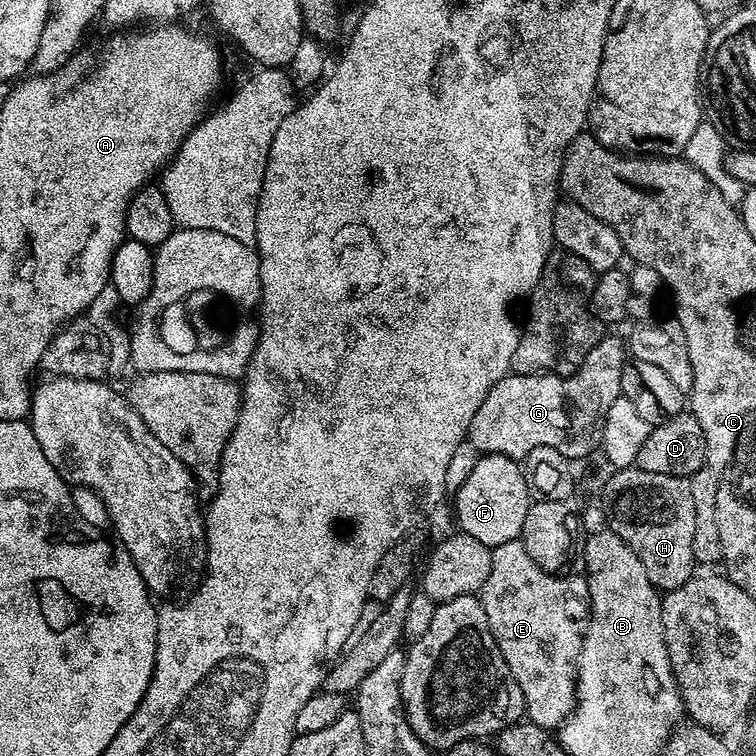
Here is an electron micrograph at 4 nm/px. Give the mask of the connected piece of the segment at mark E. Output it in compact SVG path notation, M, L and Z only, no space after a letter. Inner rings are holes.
M517 539L492 549L490 575L478 593L482 610L486 610L486 622L490 622L490 634L494 634L502 658L522 690L527 719L549 730L559 729L576 707L576 660L580 657L580 642L588 628L590 615L587 579L583 575L568 575L539 568Z

